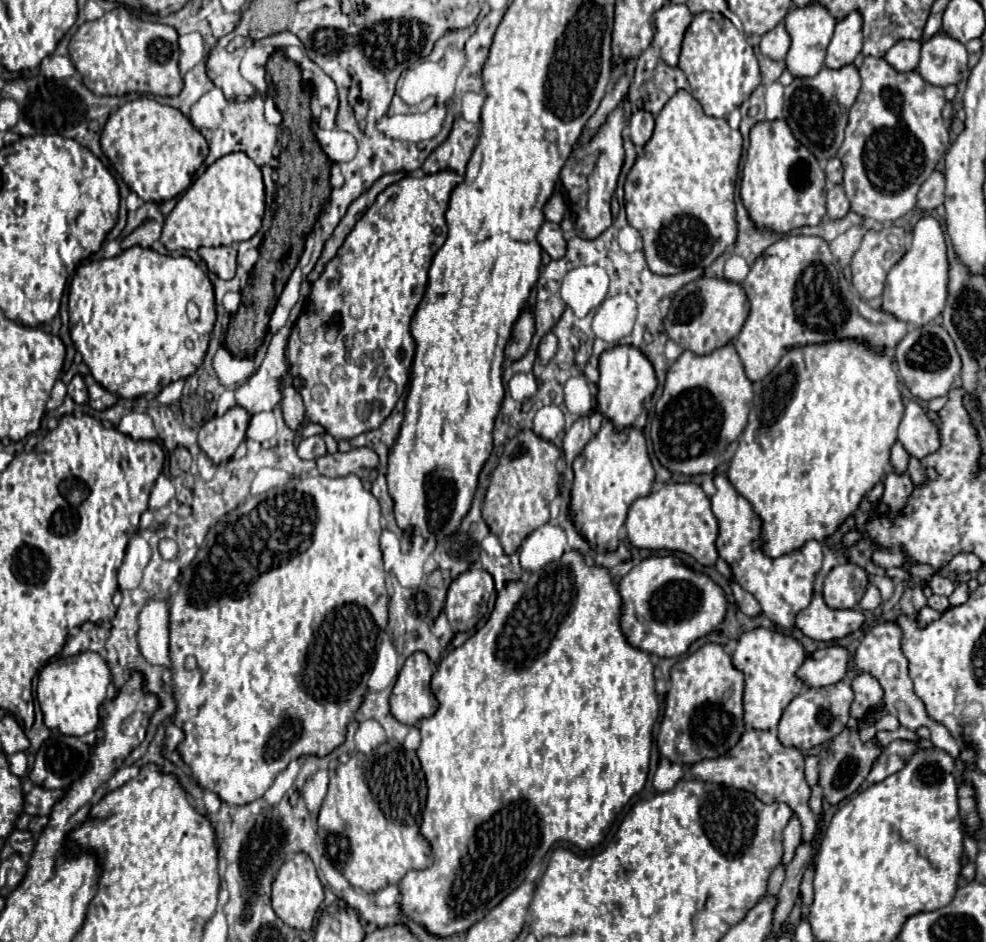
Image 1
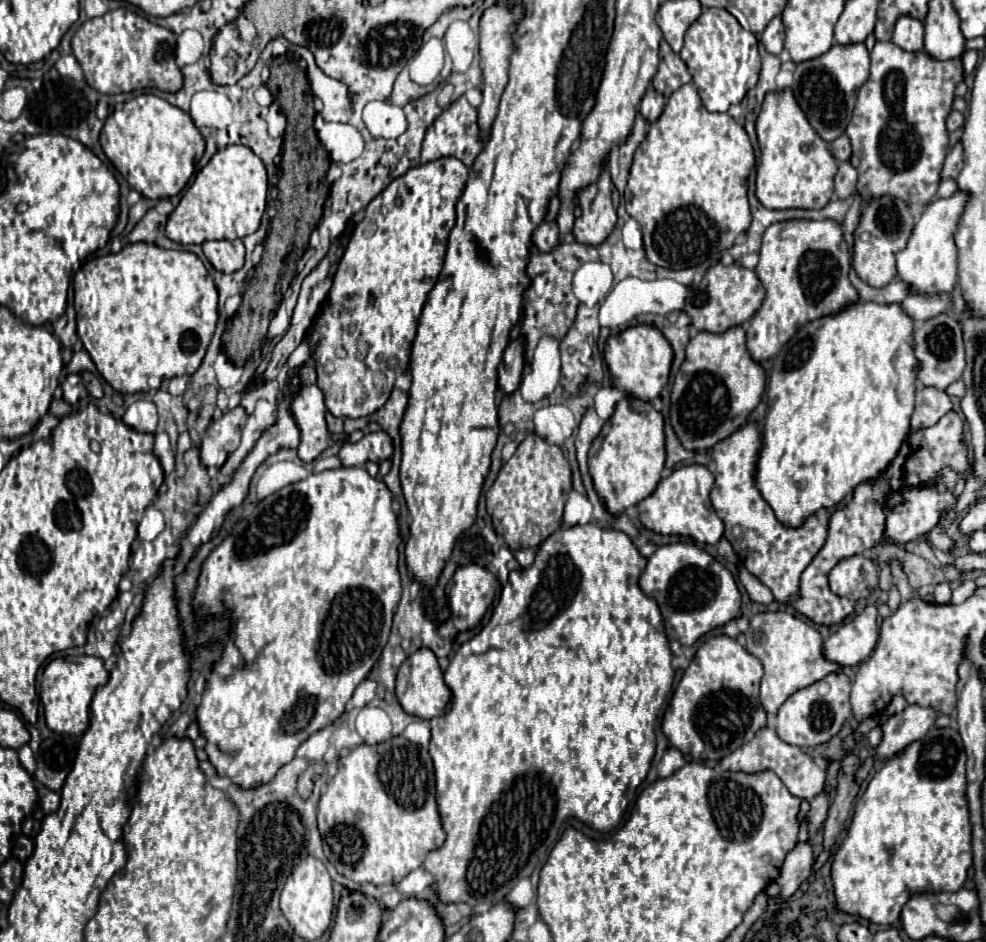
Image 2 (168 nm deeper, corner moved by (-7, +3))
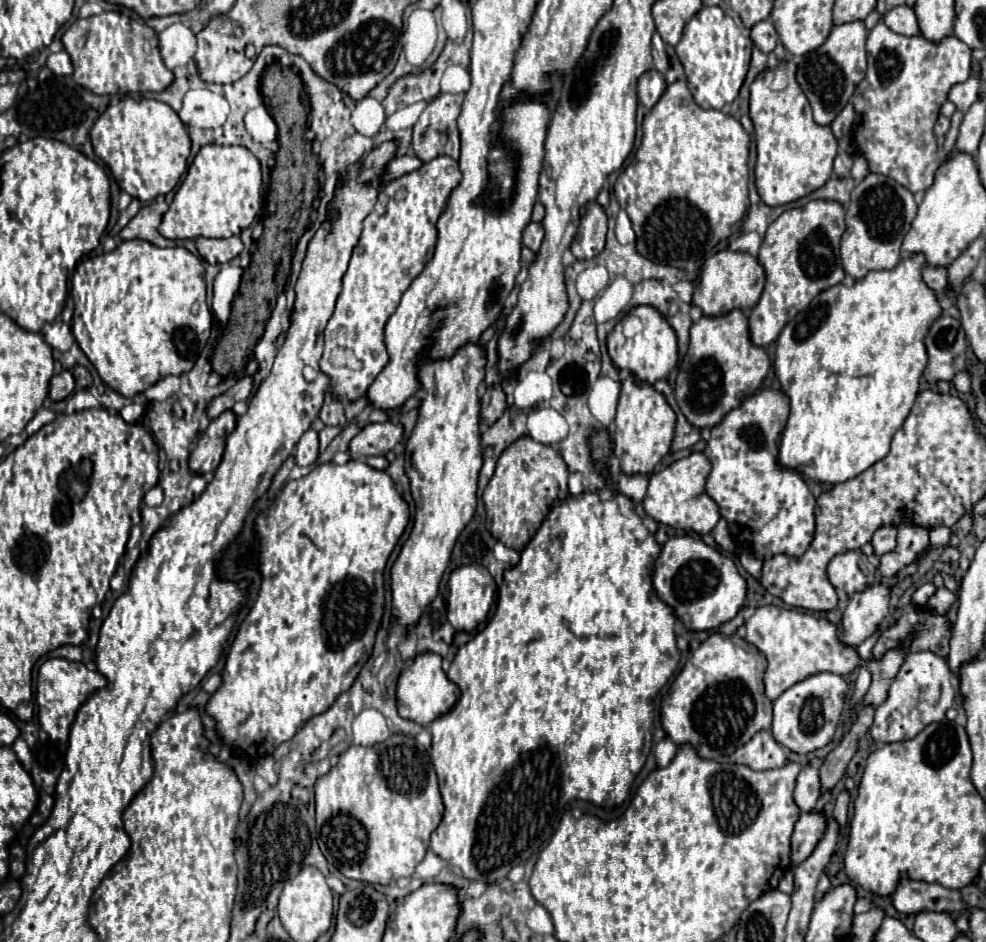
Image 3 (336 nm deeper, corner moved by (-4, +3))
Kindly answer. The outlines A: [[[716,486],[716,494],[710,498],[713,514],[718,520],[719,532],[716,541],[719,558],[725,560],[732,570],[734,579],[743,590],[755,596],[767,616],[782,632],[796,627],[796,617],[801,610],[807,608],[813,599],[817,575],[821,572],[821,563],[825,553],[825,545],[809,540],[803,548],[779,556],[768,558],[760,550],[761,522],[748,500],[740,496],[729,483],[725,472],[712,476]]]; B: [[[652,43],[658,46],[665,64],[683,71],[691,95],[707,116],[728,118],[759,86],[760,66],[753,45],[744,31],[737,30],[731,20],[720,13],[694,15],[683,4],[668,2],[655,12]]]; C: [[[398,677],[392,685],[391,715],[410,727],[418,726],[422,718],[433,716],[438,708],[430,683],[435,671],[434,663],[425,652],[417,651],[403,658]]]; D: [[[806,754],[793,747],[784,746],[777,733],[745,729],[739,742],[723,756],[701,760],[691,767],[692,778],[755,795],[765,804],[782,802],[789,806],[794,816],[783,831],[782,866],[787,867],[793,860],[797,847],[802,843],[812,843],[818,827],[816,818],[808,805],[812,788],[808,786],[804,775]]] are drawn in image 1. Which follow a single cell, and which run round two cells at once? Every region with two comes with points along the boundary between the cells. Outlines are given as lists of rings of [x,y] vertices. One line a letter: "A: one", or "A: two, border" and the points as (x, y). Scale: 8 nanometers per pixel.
A: one
B: two, border (694, 15), (682, 37), (678, 66)
C: one
D: two, border (795, 814), (800, 824), (801, 843)

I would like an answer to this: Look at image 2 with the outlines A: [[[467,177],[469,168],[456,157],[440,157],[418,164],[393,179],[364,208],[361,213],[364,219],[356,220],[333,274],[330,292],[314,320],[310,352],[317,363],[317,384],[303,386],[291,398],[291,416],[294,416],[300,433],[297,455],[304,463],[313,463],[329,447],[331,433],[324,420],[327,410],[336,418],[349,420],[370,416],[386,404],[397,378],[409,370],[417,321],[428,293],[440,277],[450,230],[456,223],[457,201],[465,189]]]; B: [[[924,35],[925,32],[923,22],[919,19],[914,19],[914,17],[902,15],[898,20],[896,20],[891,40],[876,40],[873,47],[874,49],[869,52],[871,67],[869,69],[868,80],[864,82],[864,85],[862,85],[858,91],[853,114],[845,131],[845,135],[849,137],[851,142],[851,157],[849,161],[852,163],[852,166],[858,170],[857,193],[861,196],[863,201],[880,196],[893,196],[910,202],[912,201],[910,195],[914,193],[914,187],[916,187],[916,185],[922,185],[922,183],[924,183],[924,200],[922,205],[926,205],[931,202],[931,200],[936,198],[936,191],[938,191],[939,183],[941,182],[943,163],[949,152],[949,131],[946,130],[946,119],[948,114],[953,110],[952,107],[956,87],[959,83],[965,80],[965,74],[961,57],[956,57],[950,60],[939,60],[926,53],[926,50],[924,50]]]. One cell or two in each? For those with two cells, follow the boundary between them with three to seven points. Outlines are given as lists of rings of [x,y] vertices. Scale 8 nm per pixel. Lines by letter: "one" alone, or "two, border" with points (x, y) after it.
A: two, border (317, 384), (323, 397), (327, 409)
B: two, border (891, 39), (895, 44), (907, 51), (923, 50)

